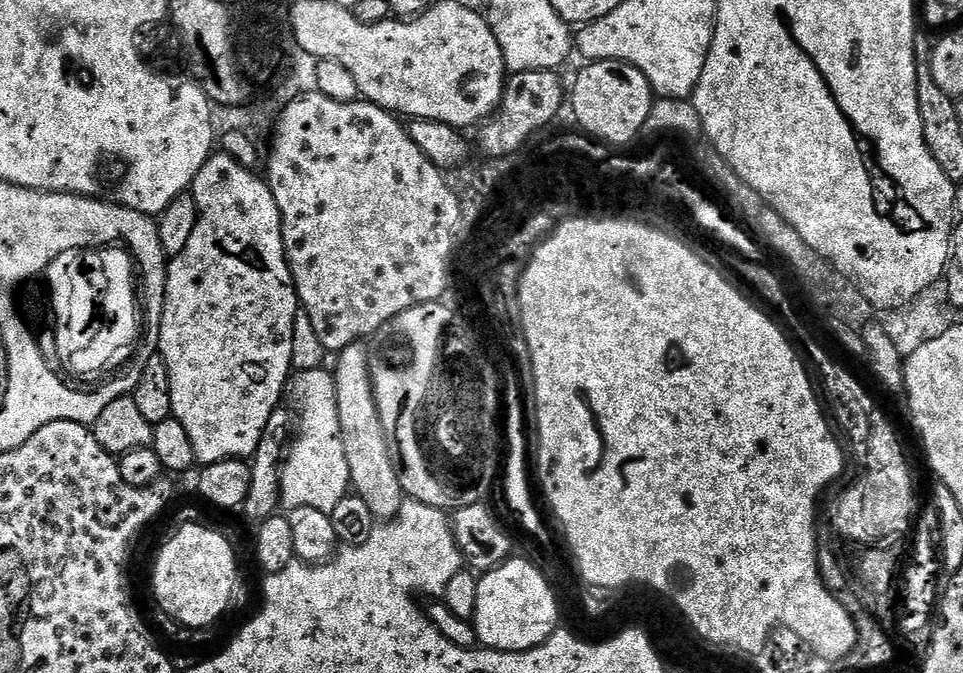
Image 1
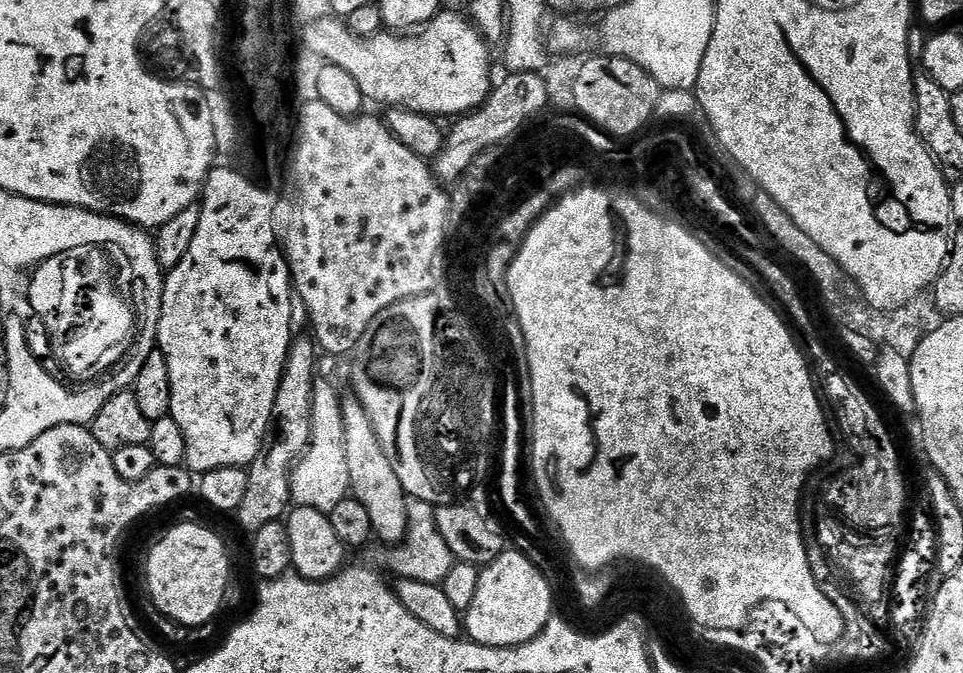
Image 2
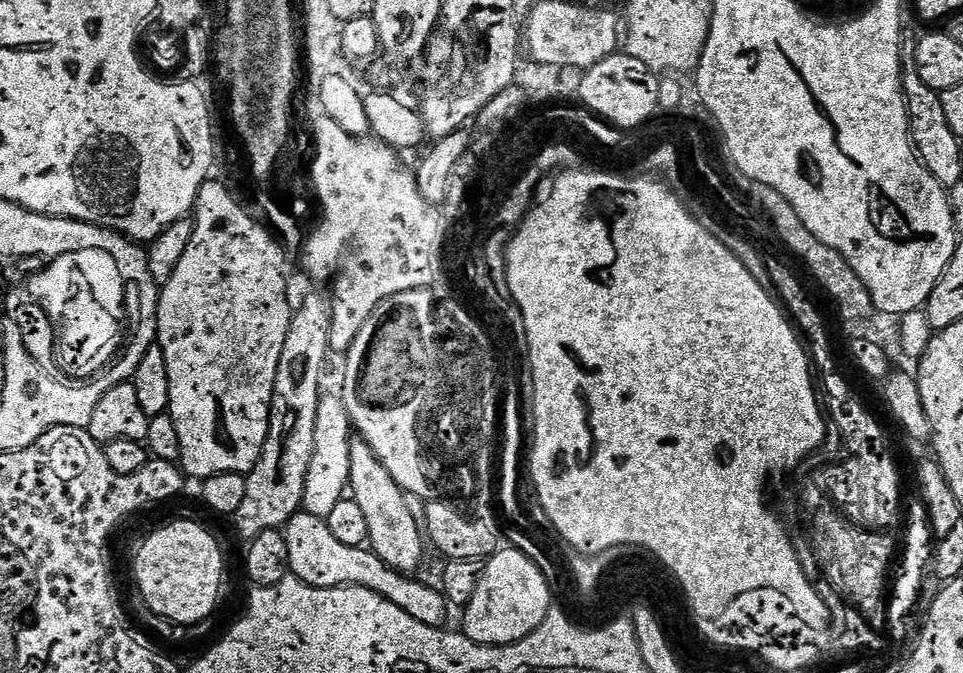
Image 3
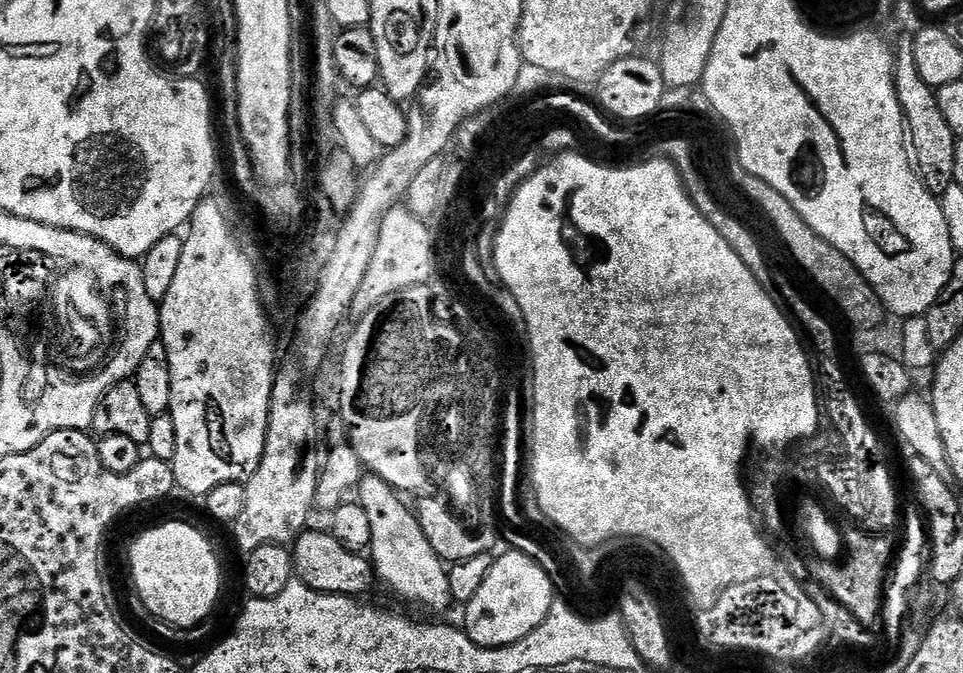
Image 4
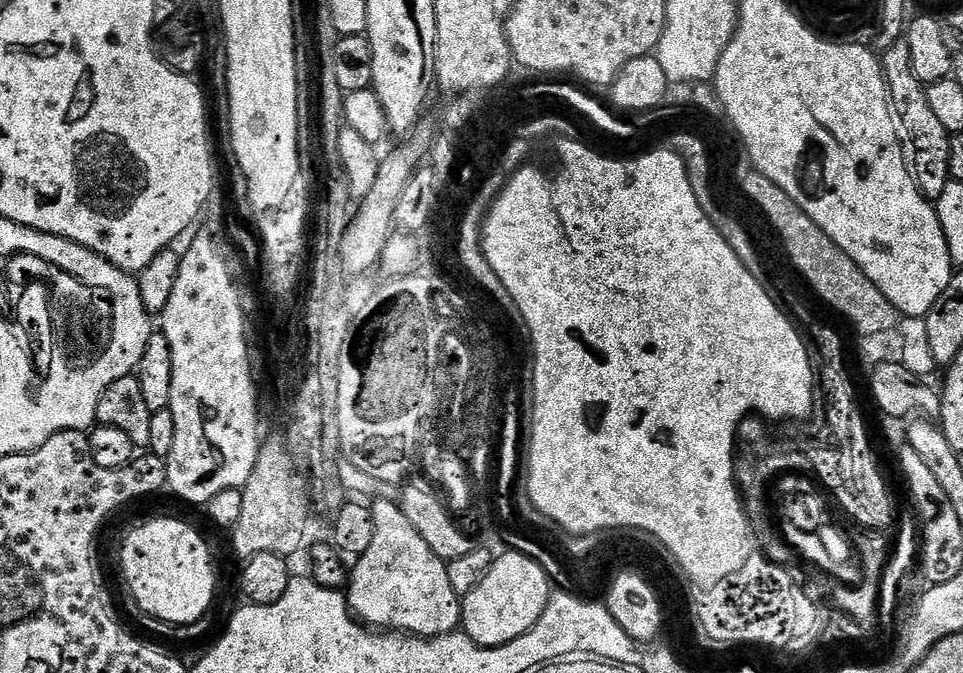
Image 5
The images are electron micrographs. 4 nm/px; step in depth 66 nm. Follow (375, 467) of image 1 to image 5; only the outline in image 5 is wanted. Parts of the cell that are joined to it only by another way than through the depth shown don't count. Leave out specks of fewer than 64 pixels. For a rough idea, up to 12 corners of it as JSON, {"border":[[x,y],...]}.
{"border":[[373,499],[373,537],[346,588],[376,630],[462,624],[447,563],[399,503]]}

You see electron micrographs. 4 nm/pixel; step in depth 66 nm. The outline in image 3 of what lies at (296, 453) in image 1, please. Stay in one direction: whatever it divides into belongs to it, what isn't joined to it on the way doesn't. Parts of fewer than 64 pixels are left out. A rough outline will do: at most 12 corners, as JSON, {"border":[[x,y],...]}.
{"border":[[325,393],[303,511],[327,519],[345,497],[352,427]]}

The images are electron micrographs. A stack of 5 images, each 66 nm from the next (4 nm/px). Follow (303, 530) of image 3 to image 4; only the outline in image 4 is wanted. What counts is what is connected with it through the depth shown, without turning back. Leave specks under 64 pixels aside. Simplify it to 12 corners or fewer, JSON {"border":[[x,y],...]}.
{"border":[[329,531],[295,537],[295,575],[314,591],[358,598],[375,569]]}

